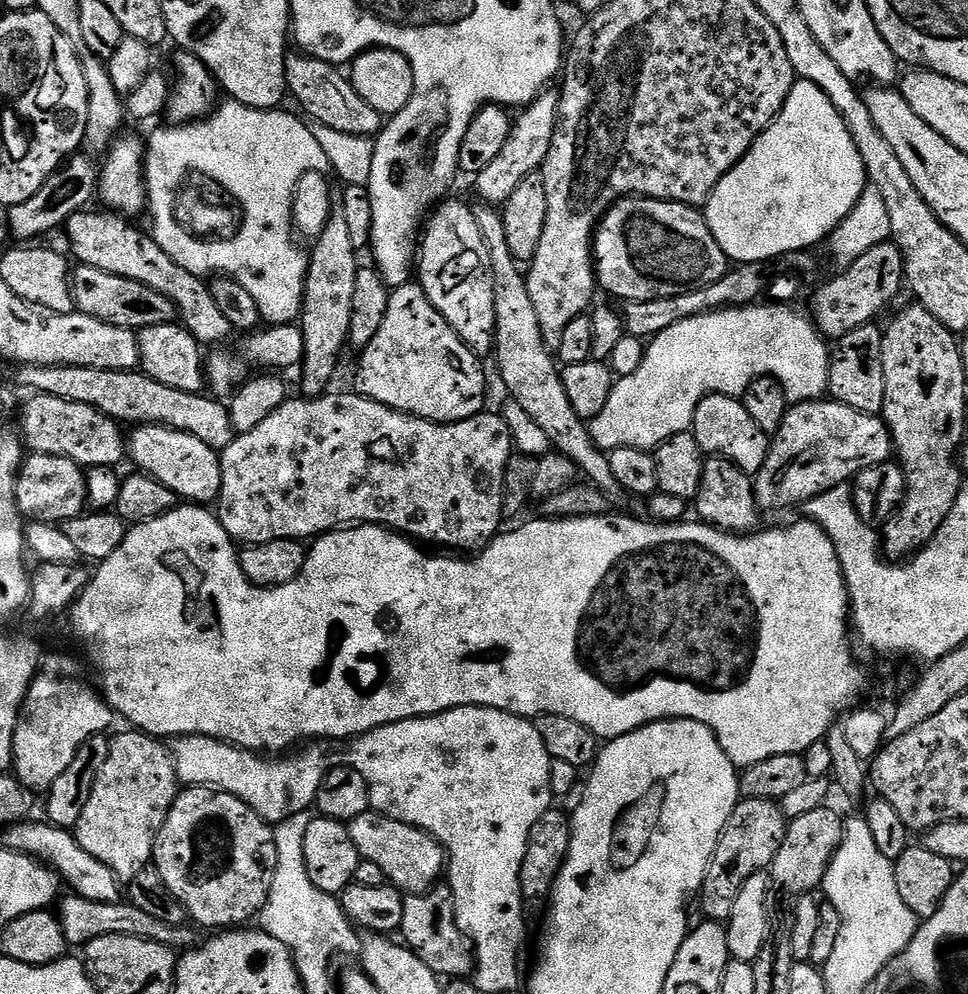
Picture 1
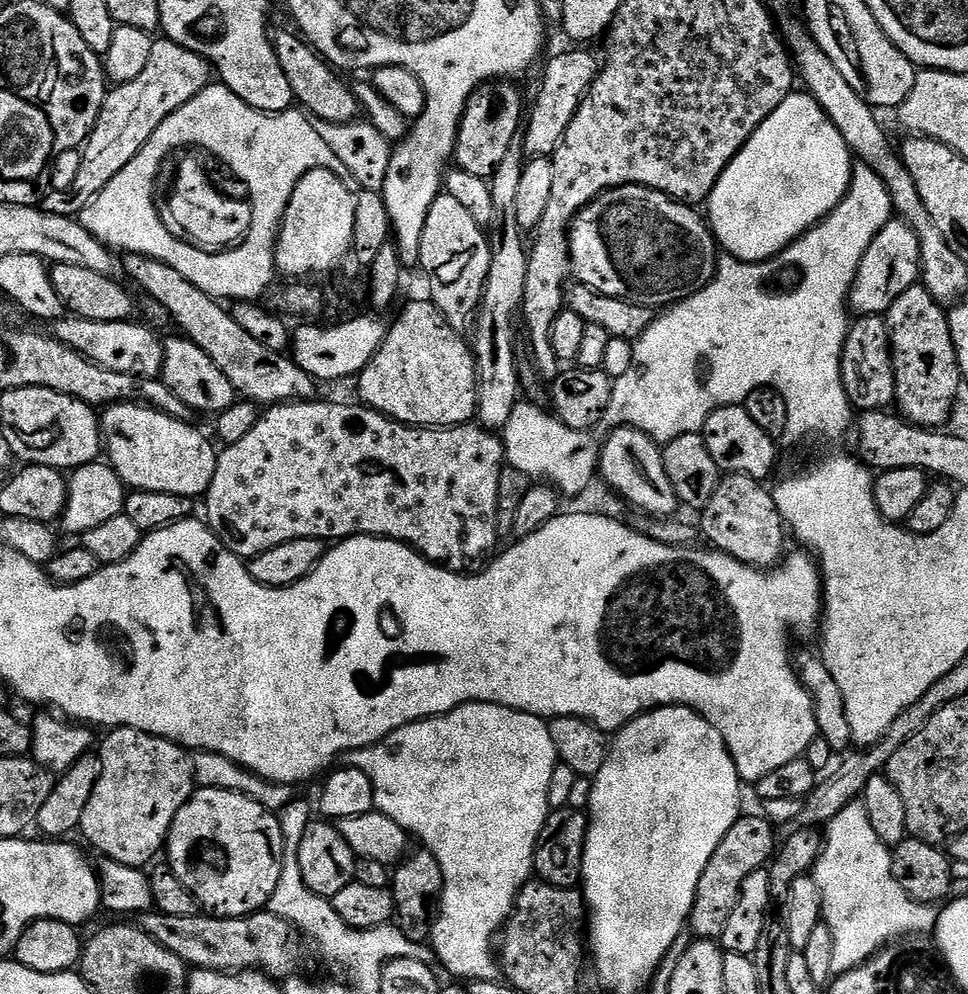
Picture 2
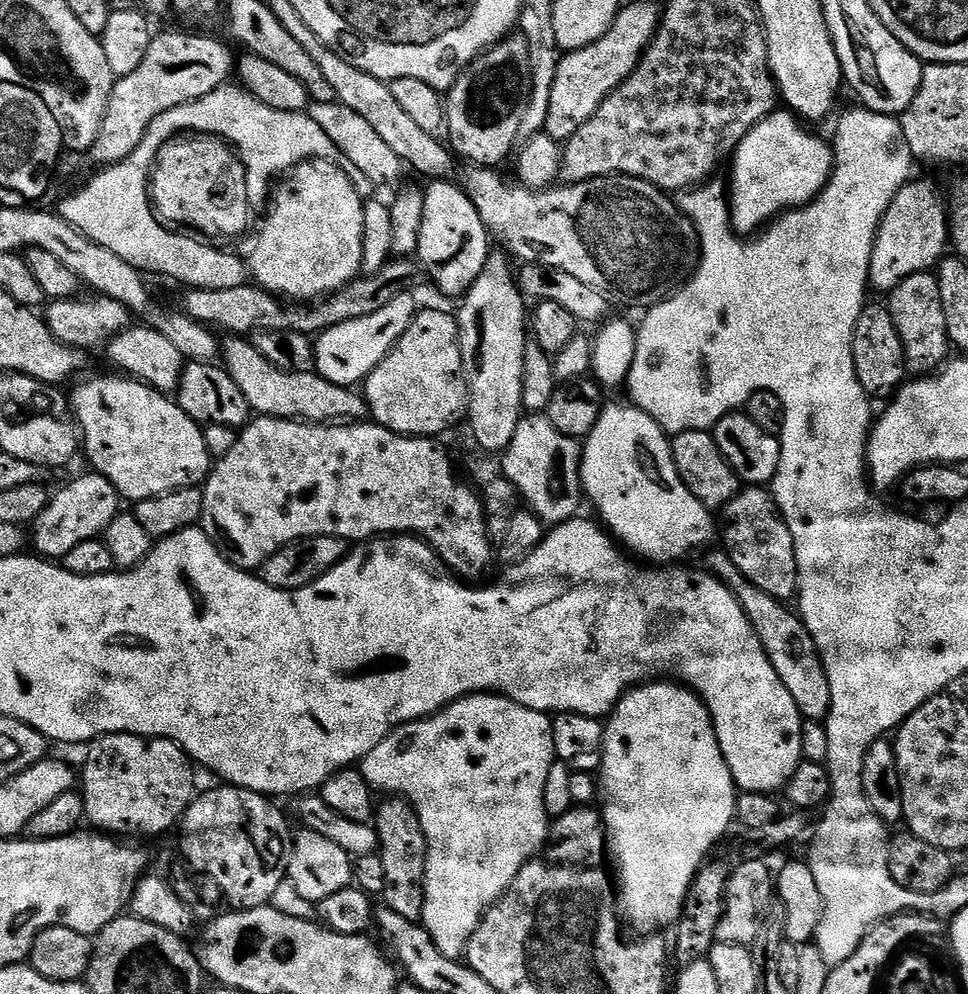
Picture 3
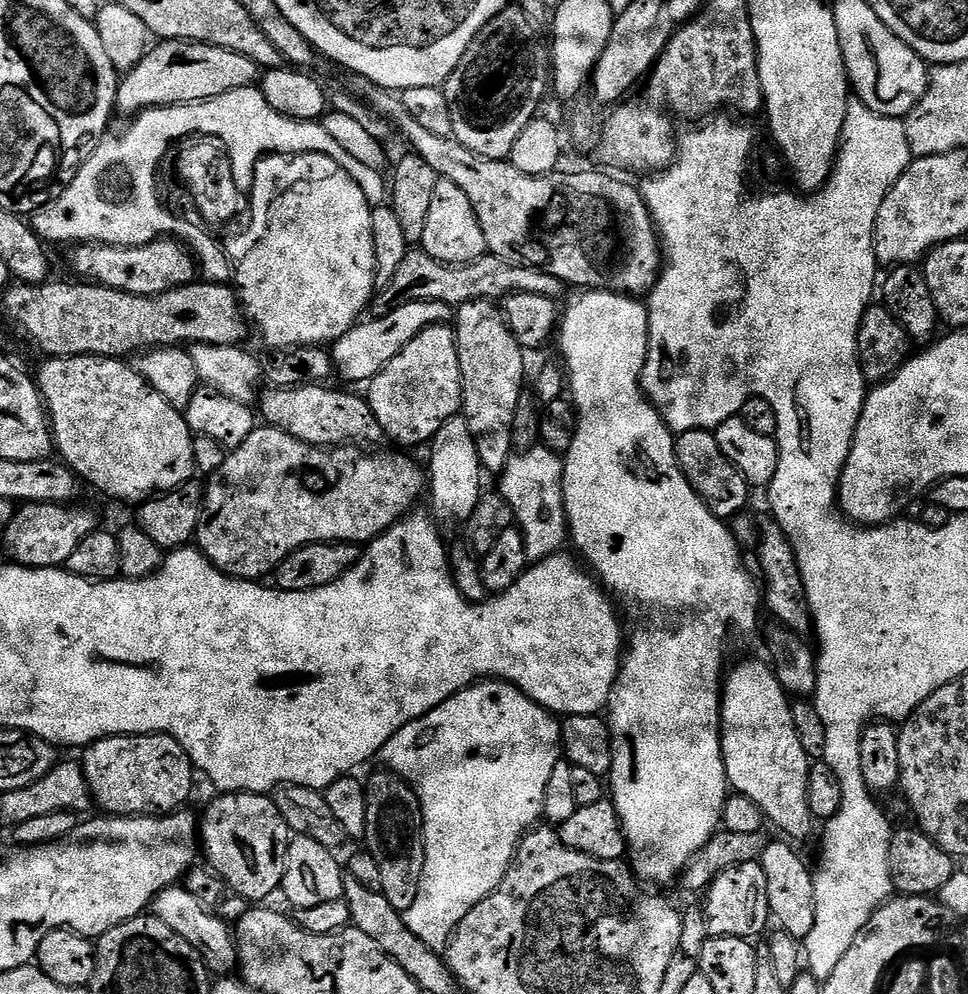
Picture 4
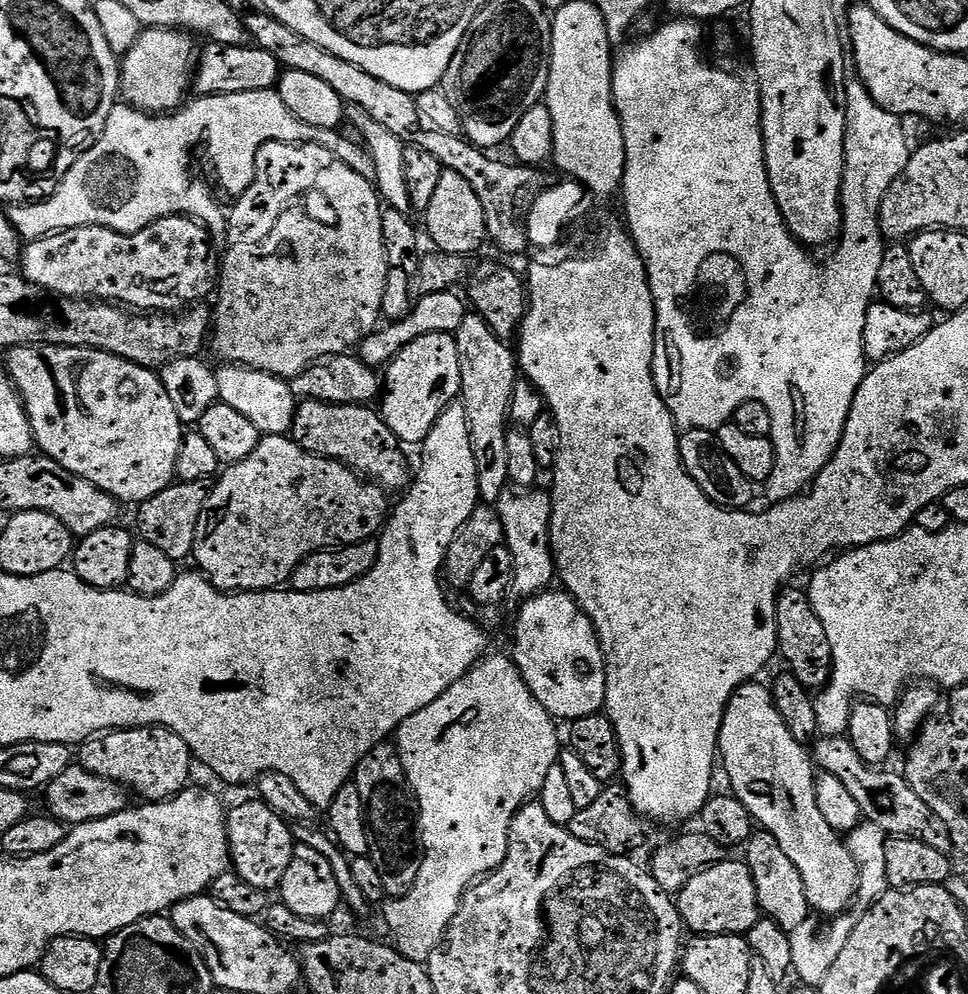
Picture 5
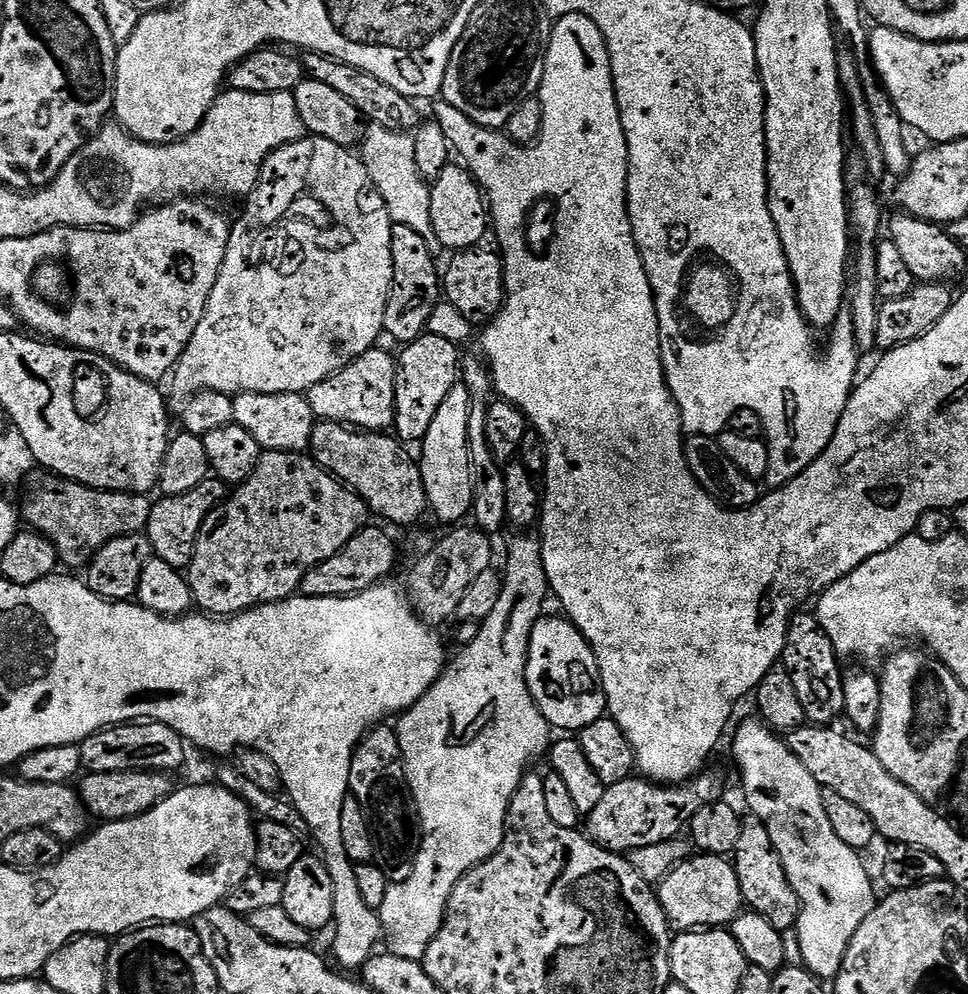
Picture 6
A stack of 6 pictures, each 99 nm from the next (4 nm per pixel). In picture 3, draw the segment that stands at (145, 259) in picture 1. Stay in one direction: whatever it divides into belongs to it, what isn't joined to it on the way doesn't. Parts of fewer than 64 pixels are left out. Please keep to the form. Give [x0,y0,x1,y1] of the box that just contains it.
[222,335,369,424]

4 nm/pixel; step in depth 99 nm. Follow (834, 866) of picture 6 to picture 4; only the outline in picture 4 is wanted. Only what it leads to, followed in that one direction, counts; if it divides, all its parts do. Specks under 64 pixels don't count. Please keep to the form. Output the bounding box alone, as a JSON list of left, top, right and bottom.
[720,660,814,836]

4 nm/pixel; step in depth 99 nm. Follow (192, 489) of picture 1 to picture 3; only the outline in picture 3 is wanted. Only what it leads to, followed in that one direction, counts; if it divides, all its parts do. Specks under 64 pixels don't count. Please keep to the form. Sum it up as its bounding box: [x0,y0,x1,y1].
[70,375,214,502]

